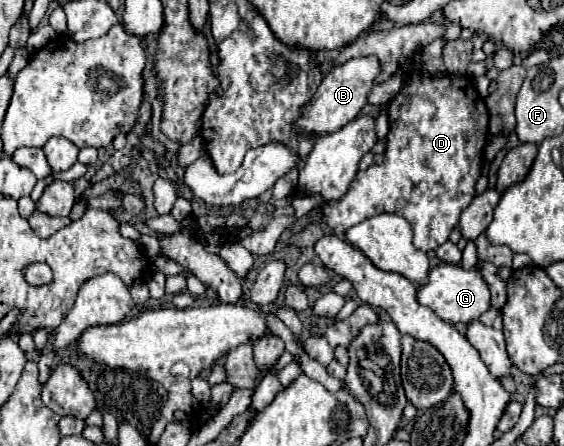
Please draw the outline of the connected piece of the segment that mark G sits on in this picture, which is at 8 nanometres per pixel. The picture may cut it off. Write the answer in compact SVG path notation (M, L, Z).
M437 264L429 272L429 282L417 290L417 300L423 306L429 306L441 320L457 324L477 320L483 312L491 308L489 304L489 286L483 276L475 270L465 270L459 264Z

